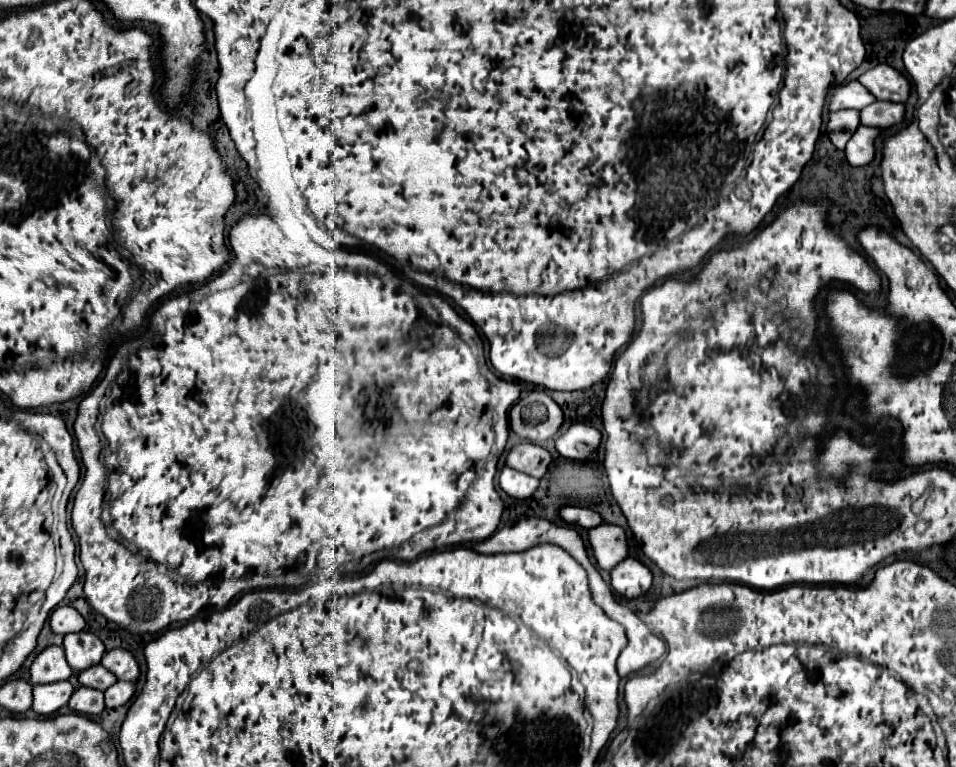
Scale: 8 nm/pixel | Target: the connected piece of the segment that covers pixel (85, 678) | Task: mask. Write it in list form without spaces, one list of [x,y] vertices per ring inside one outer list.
[[[101,664],[85,668],[79,672],[79,682],[87,688],[97,688],[97,690],[107,690],[111,684],[117,682],[115,674],[109,672],[107,668],[103,668]]]

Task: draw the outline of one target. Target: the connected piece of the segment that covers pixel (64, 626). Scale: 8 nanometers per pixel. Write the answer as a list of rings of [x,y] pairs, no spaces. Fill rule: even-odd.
[[[59,606],[53,610],[49,618],[51,630],[55,634],[69,634],[69,632],[81,632],[85,628],[83,616],[73,606]]]

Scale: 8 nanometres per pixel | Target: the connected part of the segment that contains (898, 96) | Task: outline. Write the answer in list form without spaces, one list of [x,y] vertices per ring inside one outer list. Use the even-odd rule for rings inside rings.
[[[877,64],[857,78],[877,100],[905,102],[909,98],[909,80],[889,64]]]

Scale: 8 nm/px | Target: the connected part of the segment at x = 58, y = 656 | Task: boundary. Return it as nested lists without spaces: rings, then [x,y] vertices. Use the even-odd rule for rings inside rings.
[[[49,646],[41,654],[35,656],[31,664],[31,682],[33,684],[47,684],[69,680],[73,668],[65,660],[65,652],[61,646]]]

